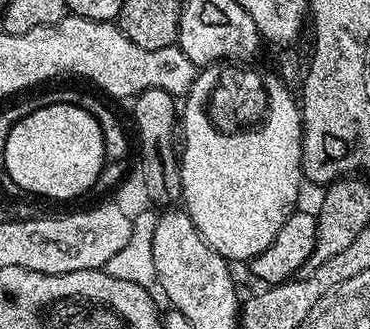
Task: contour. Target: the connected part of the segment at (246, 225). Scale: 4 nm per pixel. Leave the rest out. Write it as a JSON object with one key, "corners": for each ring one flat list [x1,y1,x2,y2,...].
{"corners":[[203,68,201,72,195,76,190,92,185,94,183,104,180,109,180,133,186,136,186,146,180,149,180,164,182,167,182,201,187,215,192,219,192,223,196,223,196,227,200,231,202,238,207,241,221,257,225,257,231,263,249,262,250,258,260,255,268,247,268,243,272,243,272,239,276,239,276,235,280,231,280,227,284,227,284,223,290,214,295,212,298,201,298,192,304,186,304,178,302,176,302,110,299,102,296,100,295,94,289,88,278,89,278,93,274,93,274,113,270,113,270,125,266,125,266,129,262,129,262,133,254,133,254,137,230,137,230,141,226,141,226,137,218,137,218,133,210,133,210,125,206,125,206,117,202,117,202,101,206,101,206,93,210,93,210,85,214,85,214,73,210,73]]}

